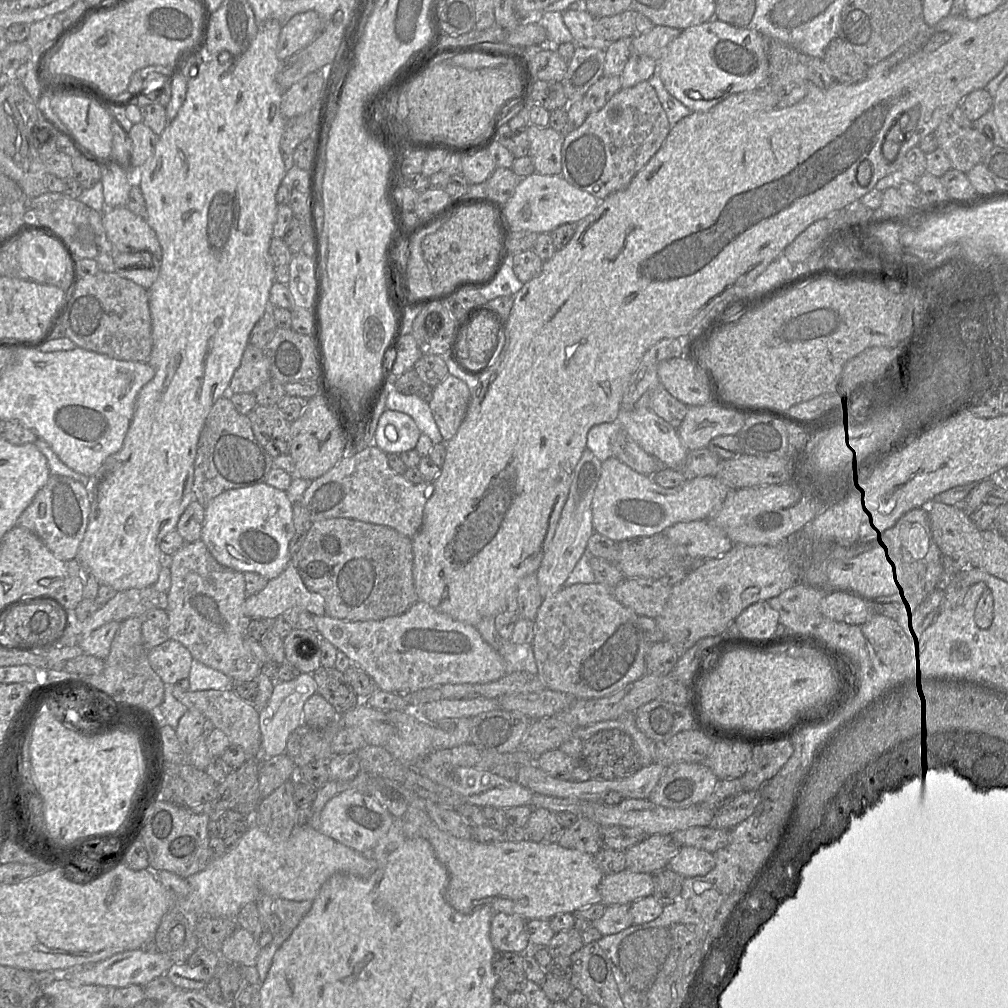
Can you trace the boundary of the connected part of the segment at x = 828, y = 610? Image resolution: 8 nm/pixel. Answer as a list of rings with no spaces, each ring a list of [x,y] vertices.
[[[835,593],[824,595],[820,612],[830,620],[861,626],[873,615],[873,607],[847,594]]]

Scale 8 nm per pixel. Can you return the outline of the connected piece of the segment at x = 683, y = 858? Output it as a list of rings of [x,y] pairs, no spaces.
[[[681,846],[668,867],[682,877],[704,876],[715,866],[714,854],[693,846]]]

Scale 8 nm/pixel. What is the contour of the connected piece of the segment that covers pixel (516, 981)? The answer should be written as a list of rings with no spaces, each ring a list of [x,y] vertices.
[[[495,950],[492,965],[498,983],[501,983],[510,993],[521,992],[528,981],[523,954]]]

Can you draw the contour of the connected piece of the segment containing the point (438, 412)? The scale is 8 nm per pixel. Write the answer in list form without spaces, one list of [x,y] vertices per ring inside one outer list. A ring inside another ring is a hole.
[[[450,374],[434,387],[429,407],[445,443],[453,438],[462,423],[470,394],[467,384]]]

